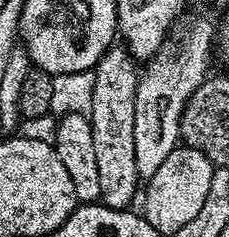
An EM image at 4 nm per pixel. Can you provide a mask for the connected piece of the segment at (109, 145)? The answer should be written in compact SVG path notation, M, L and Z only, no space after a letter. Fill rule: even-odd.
M114 44L94 68L92 109L89 112L98 164L99 201L105 207L128 210L141 185L135 160L135 93L139 78L136 59L127 47Z

